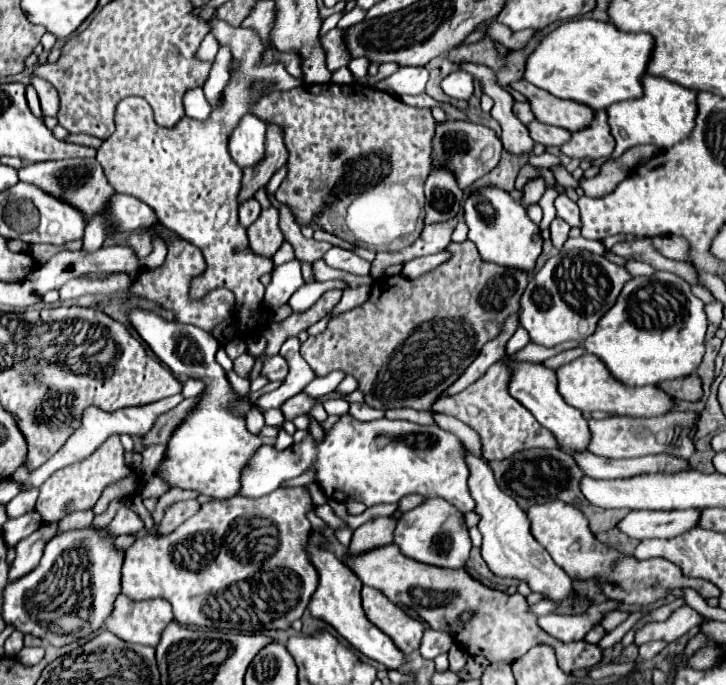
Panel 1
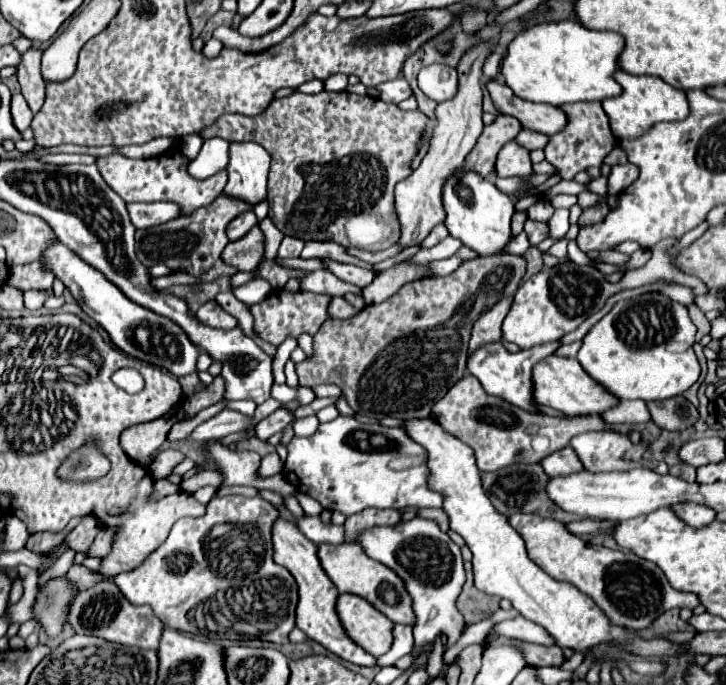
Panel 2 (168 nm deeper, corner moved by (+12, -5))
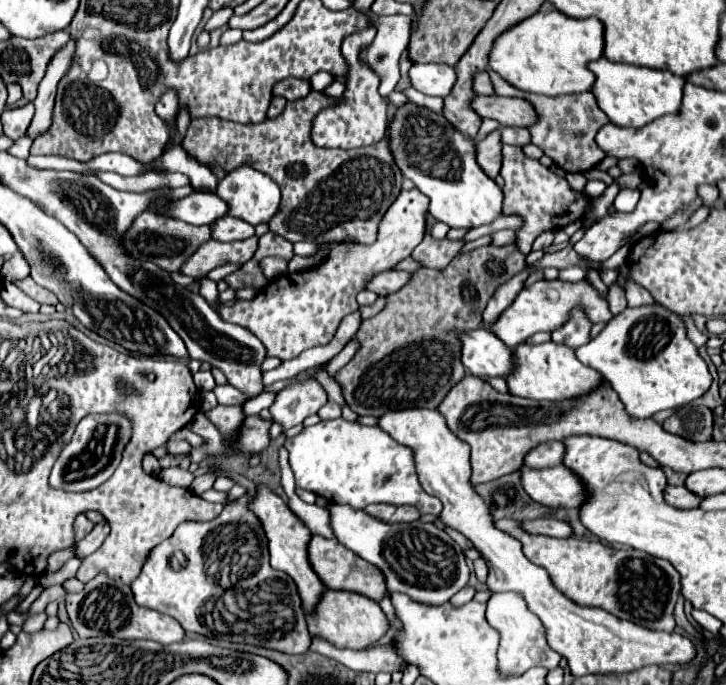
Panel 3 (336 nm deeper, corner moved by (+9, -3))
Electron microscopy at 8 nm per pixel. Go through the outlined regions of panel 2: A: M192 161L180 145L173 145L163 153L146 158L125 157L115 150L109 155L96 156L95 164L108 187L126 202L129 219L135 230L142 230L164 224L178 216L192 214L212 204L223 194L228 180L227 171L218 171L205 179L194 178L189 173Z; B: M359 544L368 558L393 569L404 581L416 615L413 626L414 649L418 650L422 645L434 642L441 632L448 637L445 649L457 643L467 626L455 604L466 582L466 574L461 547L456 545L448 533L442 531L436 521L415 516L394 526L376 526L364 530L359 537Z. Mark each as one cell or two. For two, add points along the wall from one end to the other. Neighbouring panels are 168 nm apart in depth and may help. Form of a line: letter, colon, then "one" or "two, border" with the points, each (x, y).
A: two, border (127, 204), (133, 201), (170, 201), (179, 207), (179, 215)
B: one

